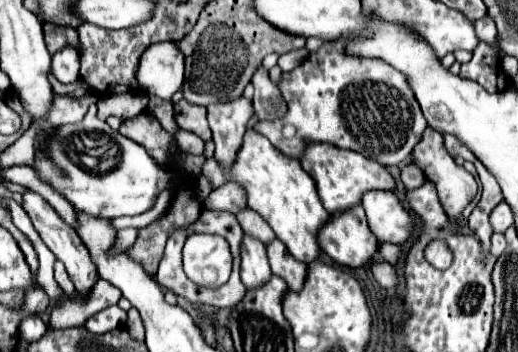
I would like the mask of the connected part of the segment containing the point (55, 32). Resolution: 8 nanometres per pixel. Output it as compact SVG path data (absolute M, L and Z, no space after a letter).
M44 24L44 38L46 38L46 48L50 54L60 50L66 44L72 44L78 48L78 34L74 28L60 28L58 24Z

